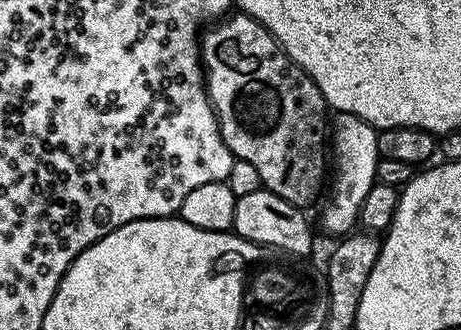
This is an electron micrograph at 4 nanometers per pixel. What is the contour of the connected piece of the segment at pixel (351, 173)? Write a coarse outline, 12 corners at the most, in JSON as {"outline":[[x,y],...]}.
{"outline":[[332,118],[334,187],[322,226],[342,236],[378,172],[378,131]]}

